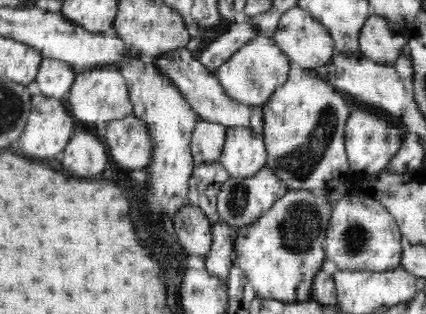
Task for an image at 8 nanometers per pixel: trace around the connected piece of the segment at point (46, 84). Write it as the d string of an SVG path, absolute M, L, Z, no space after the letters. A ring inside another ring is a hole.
M43 58L35 81L40 86L42 95L64 101L70 93L76 75L74 69L70 68L66 63Z

